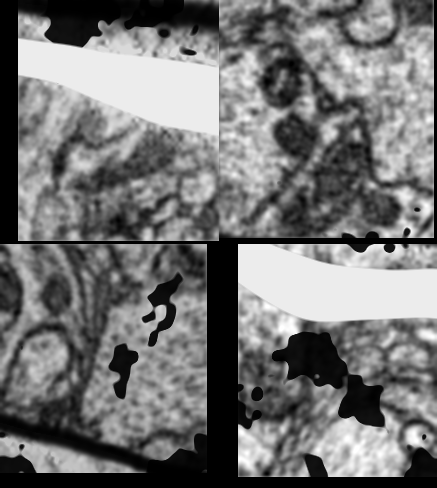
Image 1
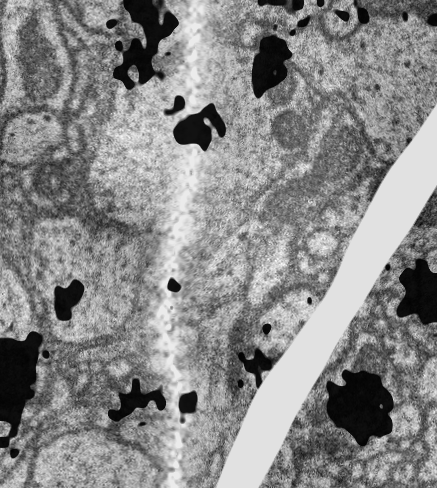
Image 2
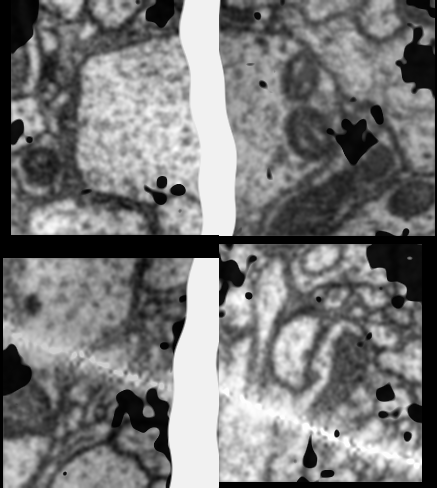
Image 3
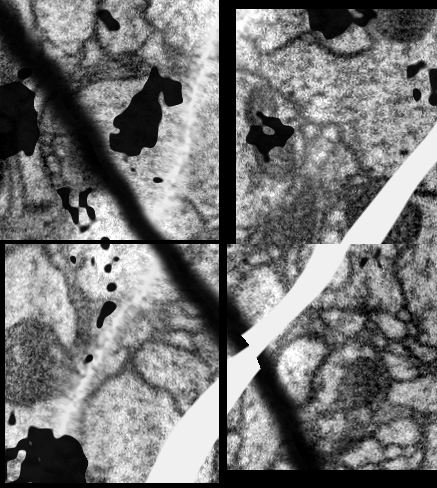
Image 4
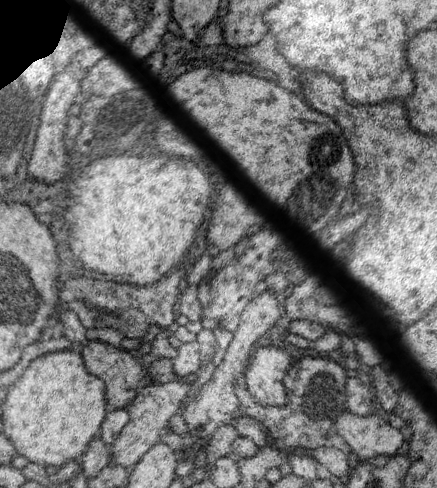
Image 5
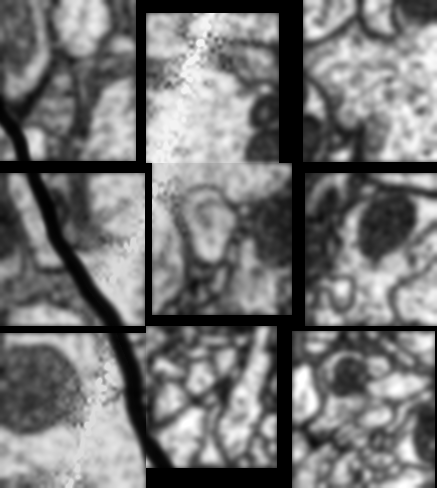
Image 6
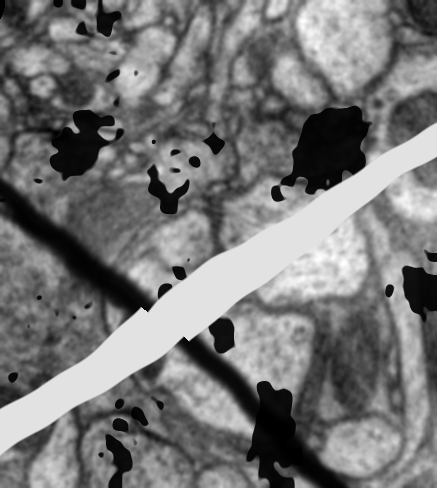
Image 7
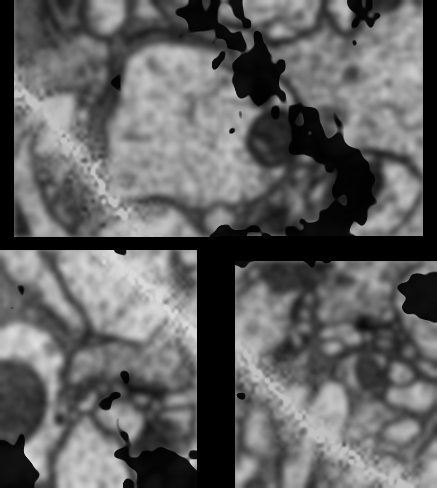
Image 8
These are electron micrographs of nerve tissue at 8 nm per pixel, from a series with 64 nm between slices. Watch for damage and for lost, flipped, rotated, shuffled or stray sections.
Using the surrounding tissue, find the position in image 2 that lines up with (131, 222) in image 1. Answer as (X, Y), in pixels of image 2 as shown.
(342, 457)

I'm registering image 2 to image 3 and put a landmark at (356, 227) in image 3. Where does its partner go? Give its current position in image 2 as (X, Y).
(338, 217)

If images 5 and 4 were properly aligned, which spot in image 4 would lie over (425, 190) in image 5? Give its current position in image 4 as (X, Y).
(382, 97)

